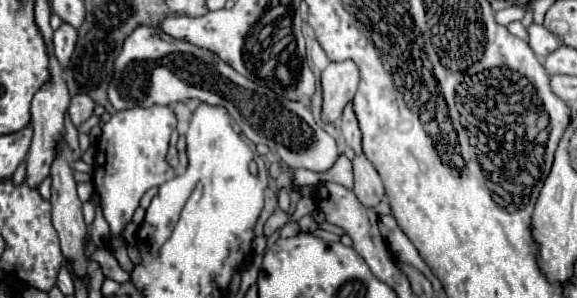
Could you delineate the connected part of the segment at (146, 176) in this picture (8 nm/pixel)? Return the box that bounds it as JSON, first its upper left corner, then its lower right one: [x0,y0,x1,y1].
[94,105,176,271]

